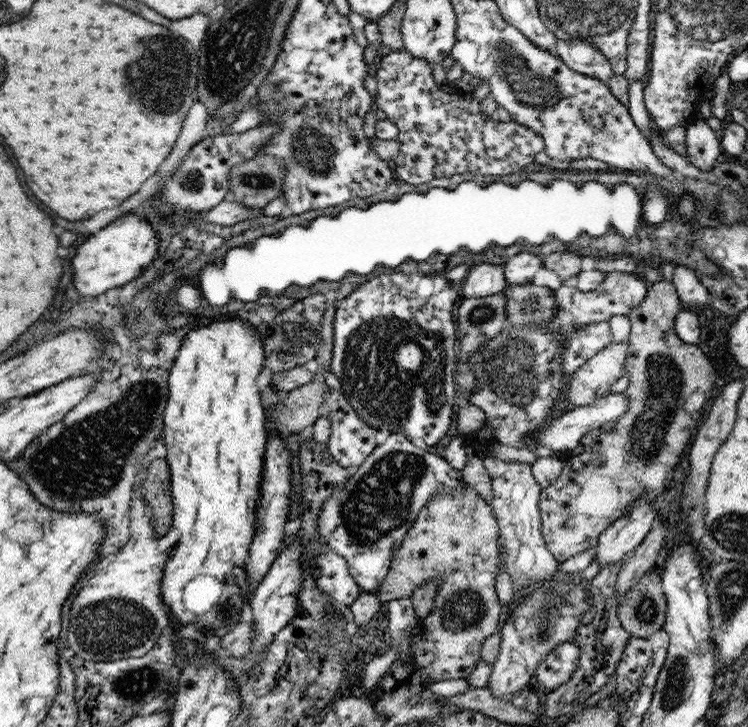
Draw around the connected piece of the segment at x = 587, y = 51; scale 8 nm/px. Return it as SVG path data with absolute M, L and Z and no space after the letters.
M559 41L555 45L553 55L561 58L570 70L592 76L605 83L615 74L612 64L602 51L586 41Z

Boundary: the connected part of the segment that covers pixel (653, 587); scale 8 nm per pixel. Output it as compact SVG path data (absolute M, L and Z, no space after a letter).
M647 572L617 605L621 625L632 637L648 639L663 628L667 611L667 598L661 585L661 576Z

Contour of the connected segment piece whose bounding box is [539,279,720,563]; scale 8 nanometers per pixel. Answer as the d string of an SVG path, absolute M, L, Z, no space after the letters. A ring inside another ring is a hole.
M663 279L648 286L648 294L644 302L636 306L629 314L631 331L627 342L628 350L624 362L623 377L630 378L628 388L624 393L630 400L627 412L617 420L616 427L609 432L603 432L600 427L587 432L577 445L567 452L562 452L560 460L563 464L561 475L548 487L542 489L540 495L540 518L542 534L548 550L554 558L562 563L579 552L592 549L598 544L599 536L615 520L622 518L628 512L629 506L636 499L644 499L654 503L660 499L672 482L674 468L706 415L710 403L719 390L716 372L710 360L696 344L680 340L675 331L675 318L685 306L679 300L676 287ZM702 394L705 405L694 413L684 411L684 402L694 396Z

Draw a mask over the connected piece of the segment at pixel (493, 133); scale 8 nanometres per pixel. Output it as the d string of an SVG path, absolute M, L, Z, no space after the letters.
M398 49L377 58L377 108L383 116L398 128L399 153L394 158L394 172L403 184L426 184L434 178L450 178L452 174L478 172L504 176L512 174L528 164L534 164L535 156L545 150L543 138L516 121L502 122L490 118L481 111L481 102L472 94L456 91L455 82L438 84L427 60L412 56L406 49Z

